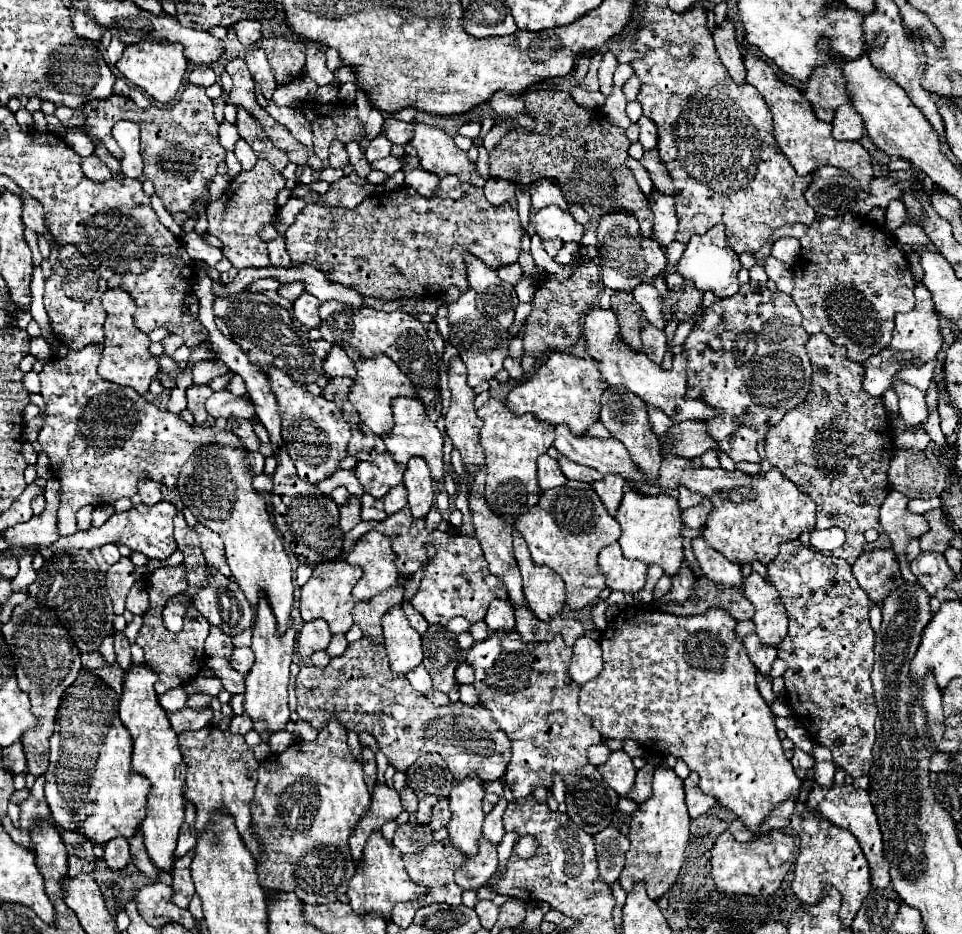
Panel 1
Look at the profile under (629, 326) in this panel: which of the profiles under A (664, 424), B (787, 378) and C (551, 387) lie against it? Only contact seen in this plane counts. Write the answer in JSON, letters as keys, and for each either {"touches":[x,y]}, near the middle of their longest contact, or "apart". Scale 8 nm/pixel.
{"A":"apart","B":"apart","C":"apart"}

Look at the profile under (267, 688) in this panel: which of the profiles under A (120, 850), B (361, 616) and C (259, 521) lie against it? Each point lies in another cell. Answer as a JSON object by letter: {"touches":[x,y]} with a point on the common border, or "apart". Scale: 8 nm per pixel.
{"A":"apart","B":"apart","C":{"touches":[273,612]}}

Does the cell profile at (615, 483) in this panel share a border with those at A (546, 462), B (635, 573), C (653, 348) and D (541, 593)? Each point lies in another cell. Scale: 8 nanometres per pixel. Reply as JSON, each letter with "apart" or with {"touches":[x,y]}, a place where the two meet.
{"A":"apart","B":"apart","C":"apart","D":"apart"}

